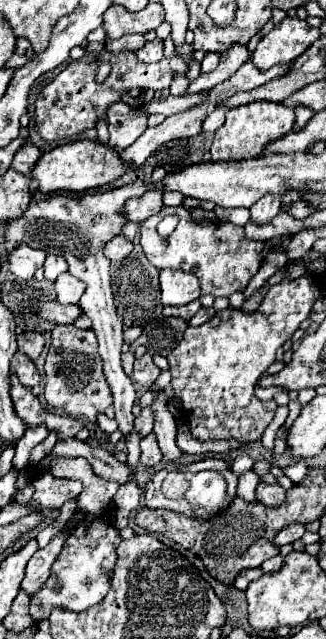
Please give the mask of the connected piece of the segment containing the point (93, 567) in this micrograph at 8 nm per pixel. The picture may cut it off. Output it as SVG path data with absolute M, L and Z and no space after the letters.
M82 457L54 459L54 463L50 463L50 473L68 479L78 479L82 481L84 489L78 495L76 513L74 513L78 515L80 521L74 525L74 531L70 531L58 559L52 565L50 577L46 579L42 589L38 589L38 593L34 593L30 599L30 615L34 621L48 619L54 607L62 607L70 611L88 611L90 607L98 605L110 589L110 571L114 569L114 563L118 559L116 549L122 541L118 529L112 525L112 507L110 507L112 497L120 487L118 483L98 477L92 471L90 463Z

